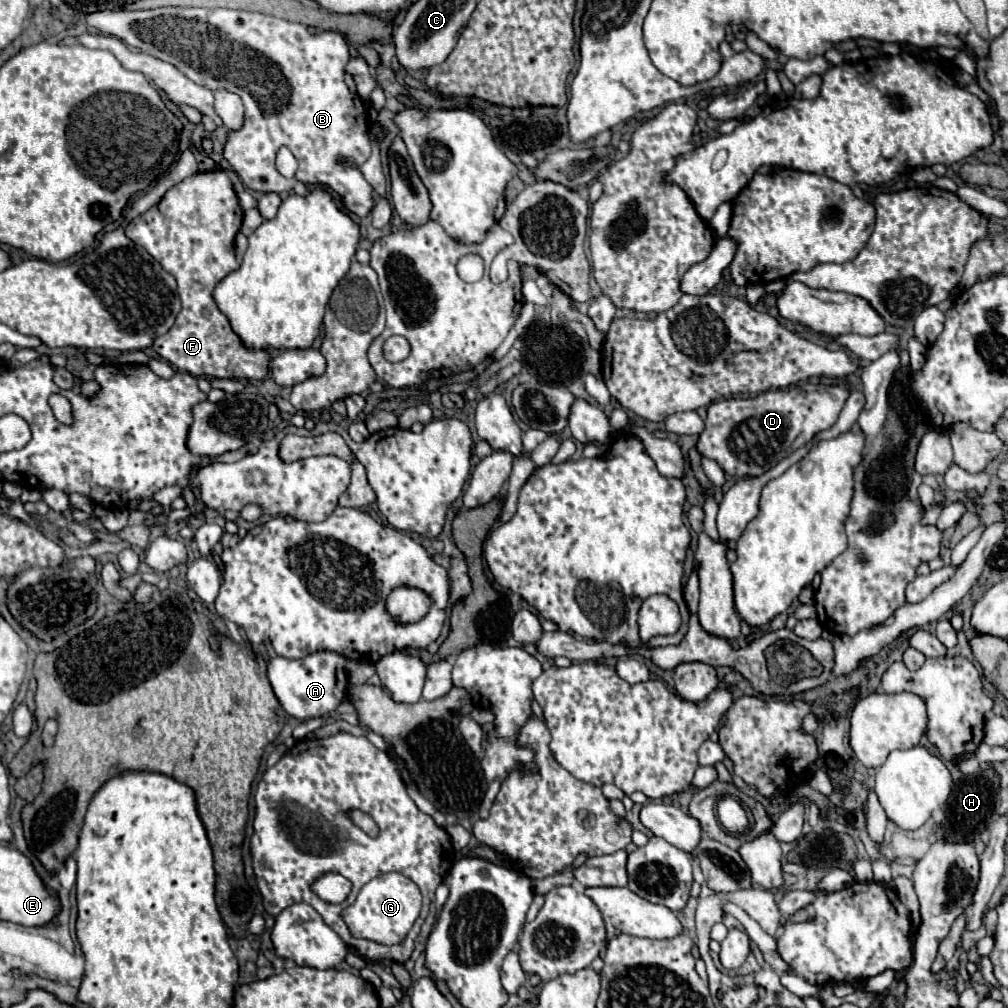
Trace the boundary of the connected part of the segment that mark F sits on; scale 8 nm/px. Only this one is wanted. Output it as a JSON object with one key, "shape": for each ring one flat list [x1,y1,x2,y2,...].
{"shape":[[213,170,205,174,195,174,179,182,177,186,169,188,165,196,151,206,145,214,137,216,129,222,125,228,125,234,135,244,143,246,169,274,177,280,177,290,181,298,181,312,171,326,171,330,153,342,153,350,167,362,171,362,175,368,189,372,193,376,207,376,207,378,233,378,233,380,263,380,269,374,269,356,267,350,255,350,247,348,243,340,233,332,227,316,217,308,213,300,213,290,223,276,229,276,239,268,239,262,235,258,235,236,243,222,243,210,239,206,237,194,231,186,231,180,227,178,225,170]]}

